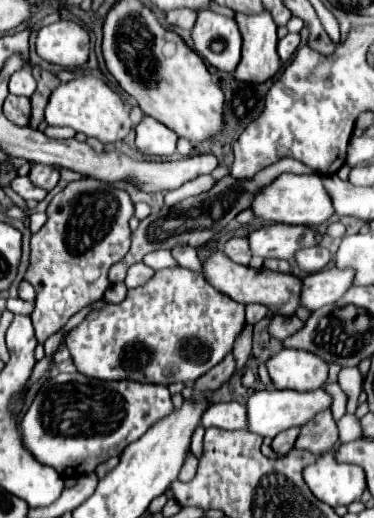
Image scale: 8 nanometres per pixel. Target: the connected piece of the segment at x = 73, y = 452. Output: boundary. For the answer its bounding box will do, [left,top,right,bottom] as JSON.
[20,372,172,478]

